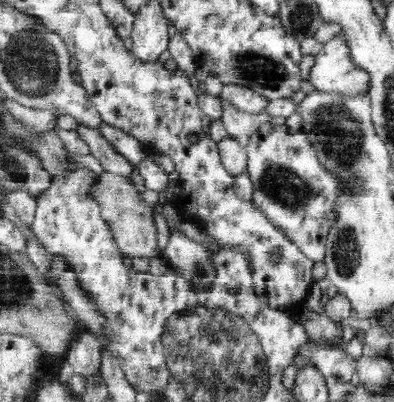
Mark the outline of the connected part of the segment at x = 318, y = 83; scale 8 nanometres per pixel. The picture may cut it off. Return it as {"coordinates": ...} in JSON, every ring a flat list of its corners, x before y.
{"coordinates":[[336,36,322,45,314,65,304,77,303,86,318,92,357,94,367,90,367,73,353,65,343,37]]}

